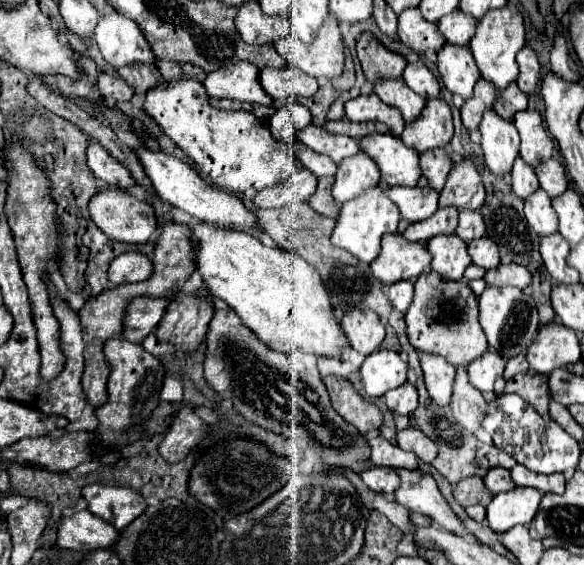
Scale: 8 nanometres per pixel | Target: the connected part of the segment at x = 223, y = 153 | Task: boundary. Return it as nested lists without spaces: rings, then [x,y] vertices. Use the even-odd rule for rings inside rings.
[[[196,79],[172,81],[166,87],[154,87],[146,93],[144,101],[146,113],[164,129],[164,133],[188,155],[188,159],[198,165],[200,173],[208,177],[216,187],[228,193],[246,193],[246,191],[262,191],[266,187],[274,187],[276,183],[286,181],[296,169],[298,163],[290,155],[288,145],[276,141],[270,135],[268,123],[264,119],[254,117],[250,111],[220,111],[208,103],[206,89]]]

